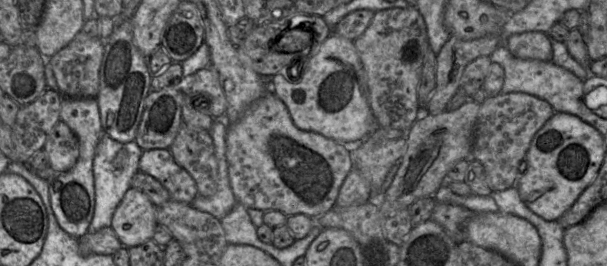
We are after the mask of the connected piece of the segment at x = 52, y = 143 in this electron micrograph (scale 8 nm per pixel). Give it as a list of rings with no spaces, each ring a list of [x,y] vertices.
[[[62,120],[51,130],[43,149],[49,158],[49,166],[56,173],[70,170],[79,157],[78,138]]]

